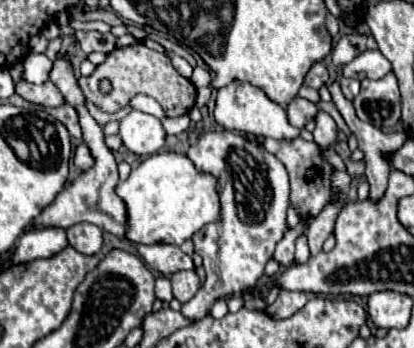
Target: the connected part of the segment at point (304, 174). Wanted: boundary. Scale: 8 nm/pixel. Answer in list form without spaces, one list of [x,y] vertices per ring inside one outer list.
[[[264,139],[264,147],[274,153],[286,167],[288,175],[290,175],[290,199],[292,205],[300,211],[302,219],[310,217],[314,219],[318,215],[318,211],[322,211],[322,207],[332,199],[330,195],[330,165],[320,157],[318,153],[318,145],[316,143],[308,143],[304,139],[294,139],[290,143],[286,141],[276,141],[276,139]]]

